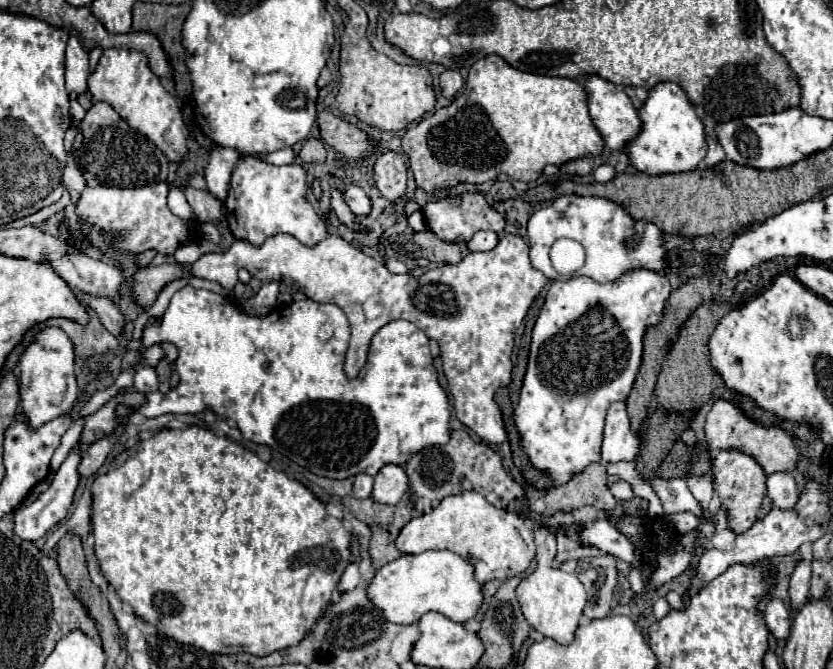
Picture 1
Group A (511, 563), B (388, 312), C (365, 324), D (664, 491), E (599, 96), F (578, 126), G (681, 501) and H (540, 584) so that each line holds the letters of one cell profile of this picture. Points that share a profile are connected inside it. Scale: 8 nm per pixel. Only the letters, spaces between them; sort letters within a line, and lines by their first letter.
A
B C
D G
E
F
H

